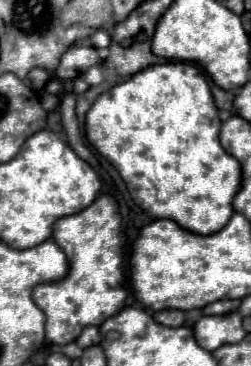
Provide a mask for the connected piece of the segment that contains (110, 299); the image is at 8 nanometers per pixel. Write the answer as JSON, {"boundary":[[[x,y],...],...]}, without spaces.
{"boundary":[[[102,194],[82,212],[56,220],[52,238],[68,256],[70,272],[58,282],[36,286],[32,298],[46,314],[46,342],[68,344],[74,340],[74,334],[78,338],[86,326],[100,326],[108,316],[114,316],[126,300],[122,286],[124,232],[116,198]]]}

